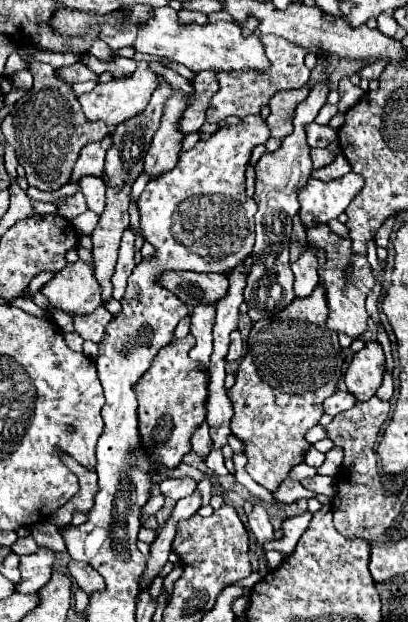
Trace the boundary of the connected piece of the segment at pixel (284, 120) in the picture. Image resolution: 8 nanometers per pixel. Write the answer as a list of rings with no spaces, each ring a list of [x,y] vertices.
[[[308,85],[302,89],[290,89],[290,91],[278,91],[268,107],[270,107],[270,115],[266,119],[272,137],[284,139],[284,135],[288,135],[292,131],[292,119],[294,119],[294,111],[298,107],[298,103],[302,103],[308,95]]]

